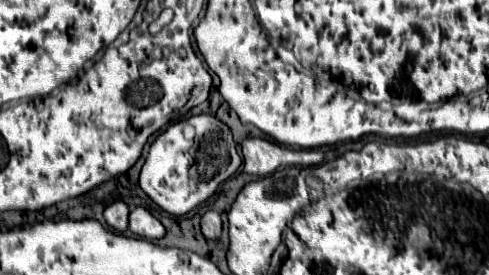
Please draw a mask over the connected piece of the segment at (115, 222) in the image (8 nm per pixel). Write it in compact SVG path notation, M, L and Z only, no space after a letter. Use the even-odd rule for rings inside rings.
M114 201L104 209L104 219L114 231L126 233L128 231L128 213L130 213L130 209L124 201Z

